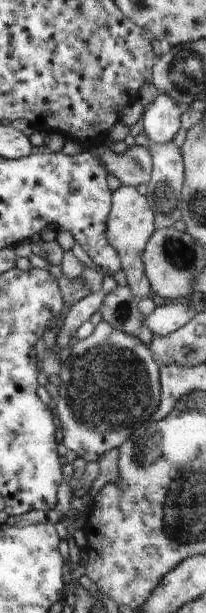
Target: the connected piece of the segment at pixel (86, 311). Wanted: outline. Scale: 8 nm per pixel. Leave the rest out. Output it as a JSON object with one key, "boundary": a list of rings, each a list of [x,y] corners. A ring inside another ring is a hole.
{"boundary":[[[99,290],[96,293],[89,293],[76,304],[70,305],[66,316],[61,320],[62,328],[54,339],[59,343],[68,344],[69,339],[76,336],[79,326],[86,320],[89,321],[89,318],[99,310],[105,295],[105,291]]]}

